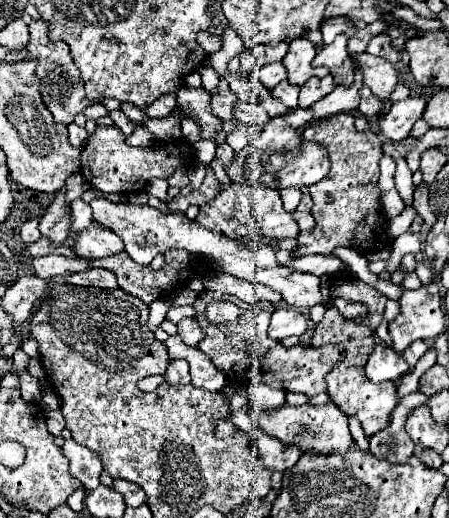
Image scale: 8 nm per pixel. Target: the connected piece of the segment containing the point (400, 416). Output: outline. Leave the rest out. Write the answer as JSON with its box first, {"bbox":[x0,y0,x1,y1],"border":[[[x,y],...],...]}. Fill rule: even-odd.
{"bbox":[369,392,427,464],"border":[[[413,392],[413,394],[407,394],[399,400],[399,404],[395,406],[393,414],[391,414],[391,422],[385,430],[377,432],[375,436],[369,438],[369,444],[371,444],[371,452],[377,456],[377,458],[383,458],[383,460],[389,460],[393,464],[403,464],[405,460],[409,460],[413,456],[413,440],[407,436],[405,432],[405,422],[407,422],[407,416],[421,404],[425,404],[427,396],[421,394],[421,392]]]}

